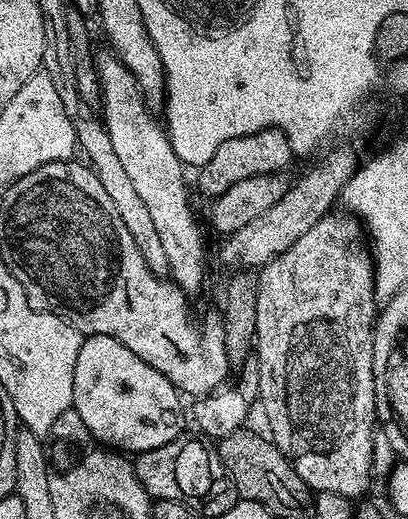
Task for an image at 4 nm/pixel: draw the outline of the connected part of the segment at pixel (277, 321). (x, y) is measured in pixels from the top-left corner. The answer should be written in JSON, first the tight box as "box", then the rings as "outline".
{"box":[255,216,379,499],"outline":[[[333,216],[319,219],[319,223],[305,235],[299,235],[283,255],[268,261],[256,274],[255,354],[259,359],[259,405],[265,408],[273,444],[288,457],[289,464],[310,490],[331,491],[358,499],[373,481],[373,434],[379,394],[373,370],[373,258],[357,218]]]}

